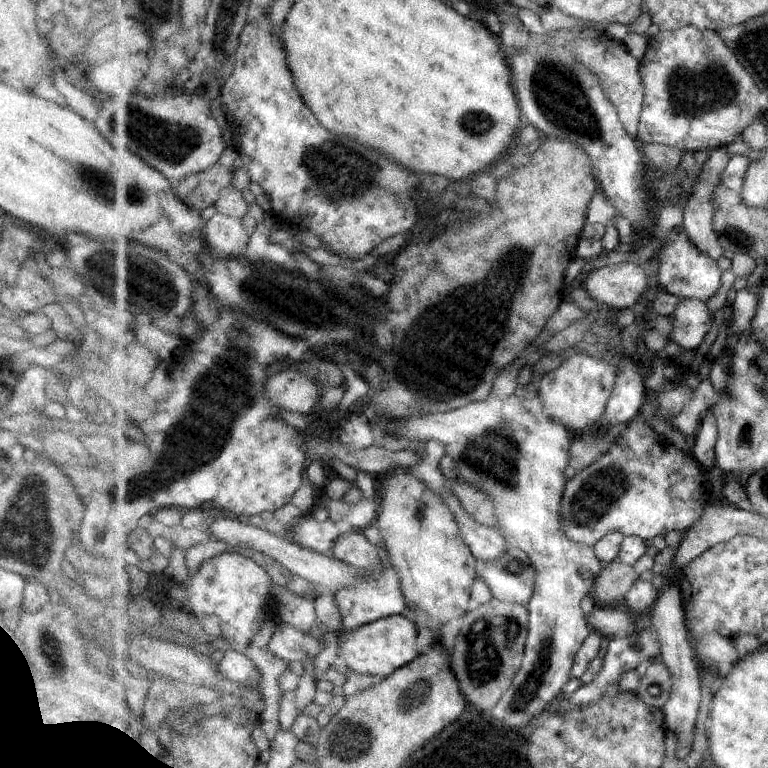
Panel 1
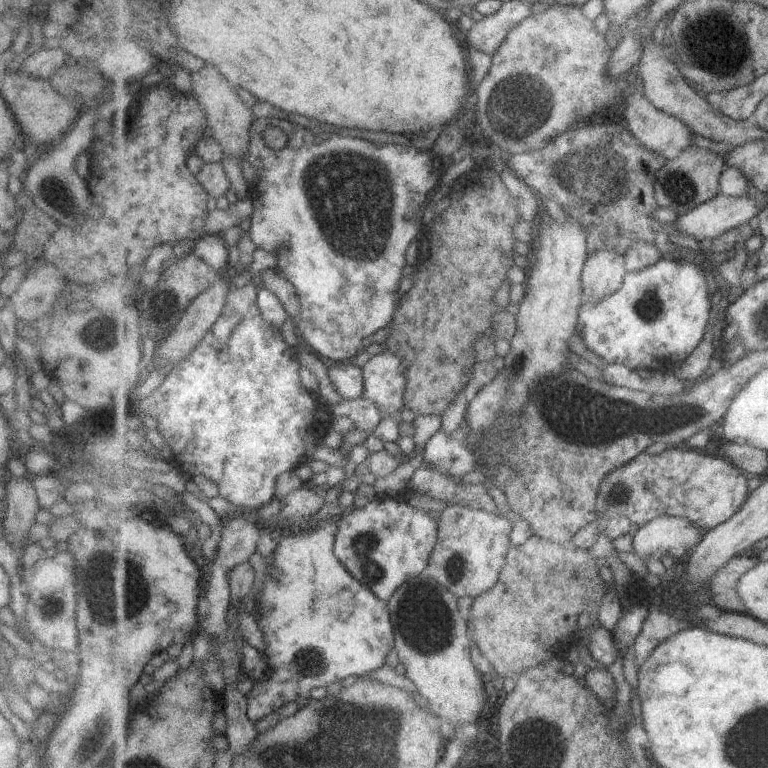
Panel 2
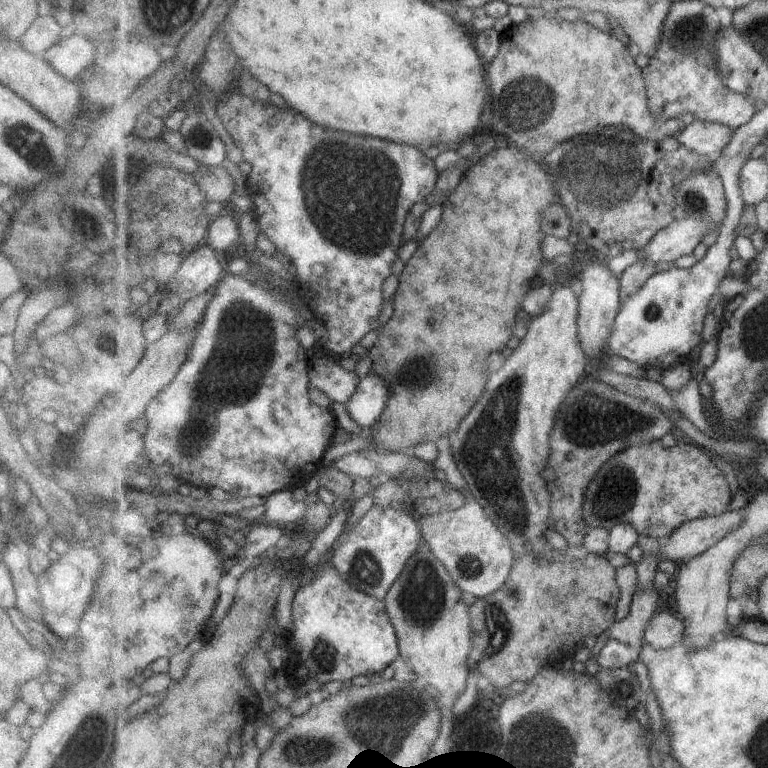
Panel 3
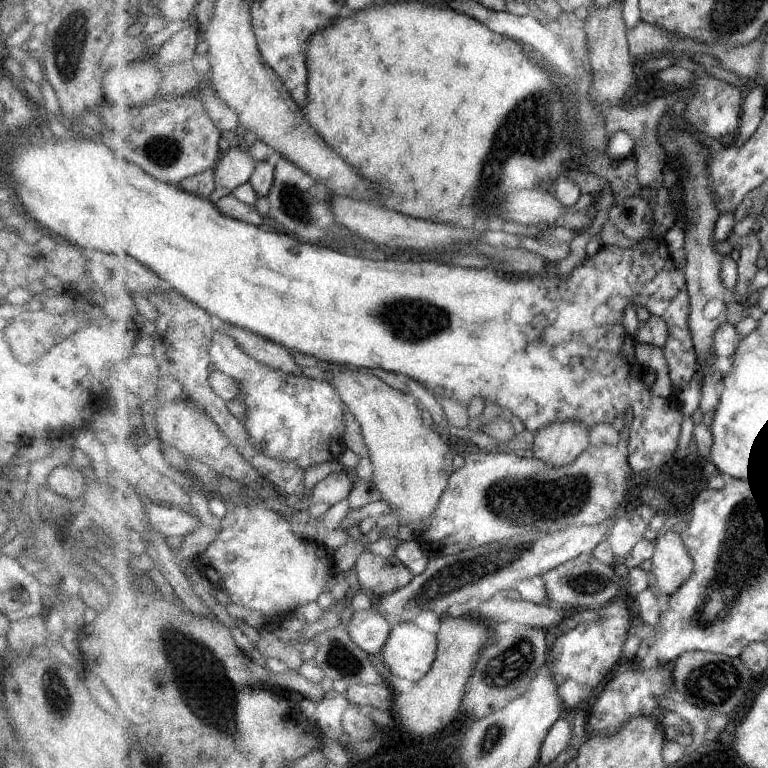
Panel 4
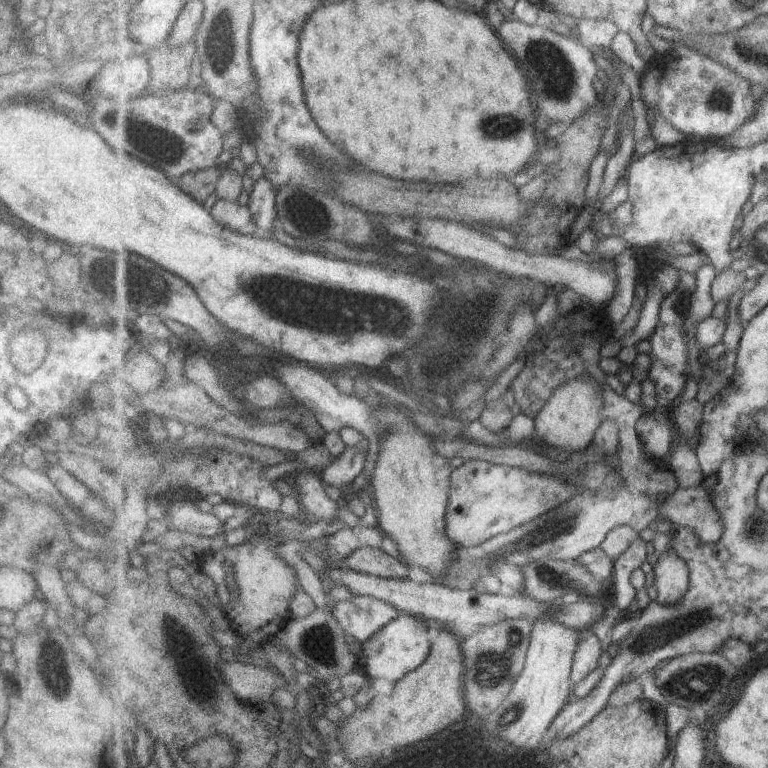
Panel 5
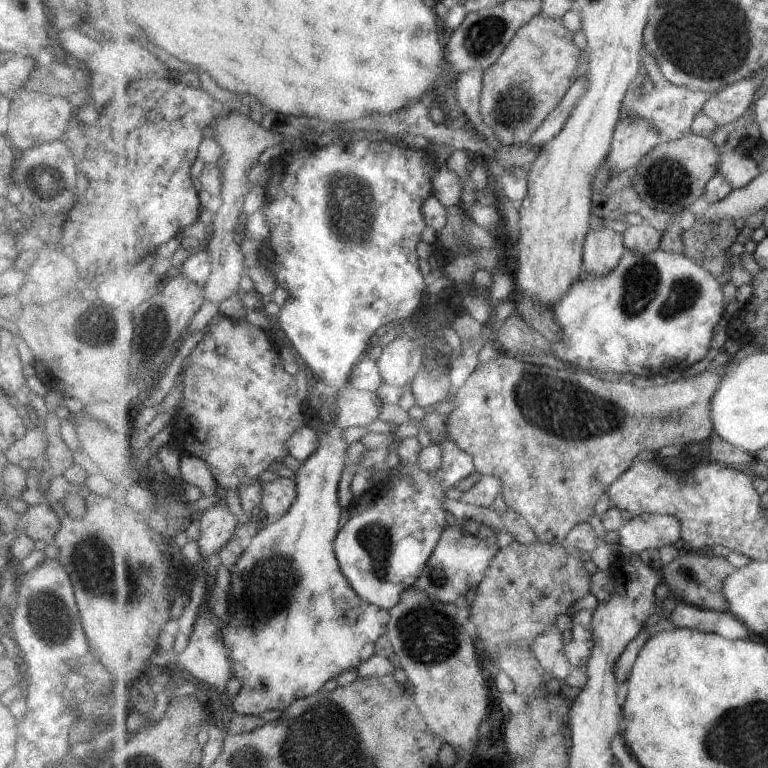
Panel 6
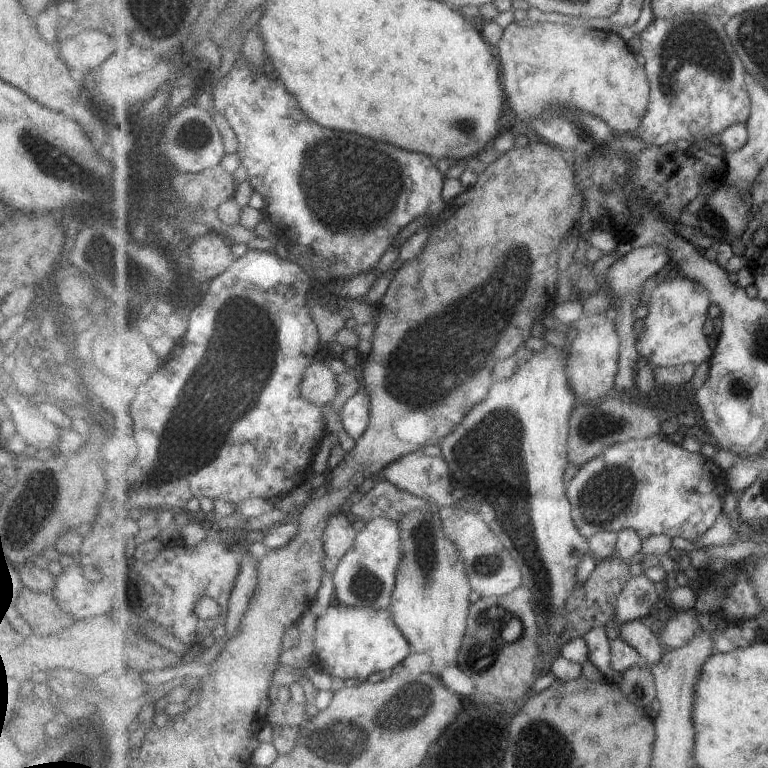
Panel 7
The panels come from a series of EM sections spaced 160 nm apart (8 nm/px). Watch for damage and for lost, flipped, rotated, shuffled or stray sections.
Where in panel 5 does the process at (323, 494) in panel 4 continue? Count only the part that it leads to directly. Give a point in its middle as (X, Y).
(342, 473)

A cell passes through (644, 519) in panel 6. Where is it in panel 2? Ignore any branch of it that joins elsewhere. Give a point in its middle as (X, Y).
(677, 537)

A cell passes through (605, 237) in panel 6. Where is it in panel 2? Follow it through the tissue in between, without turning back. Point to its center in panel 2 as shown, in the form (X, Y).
(605, 273)

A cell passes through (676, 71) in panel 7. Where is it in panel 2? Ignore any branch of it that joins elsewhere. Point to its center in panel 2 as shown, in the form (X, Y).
(742, 104)

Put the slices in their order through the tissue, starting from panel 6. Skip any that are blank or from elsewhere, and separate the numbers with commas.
6, 2, 3, 7, 1, 5, 4

